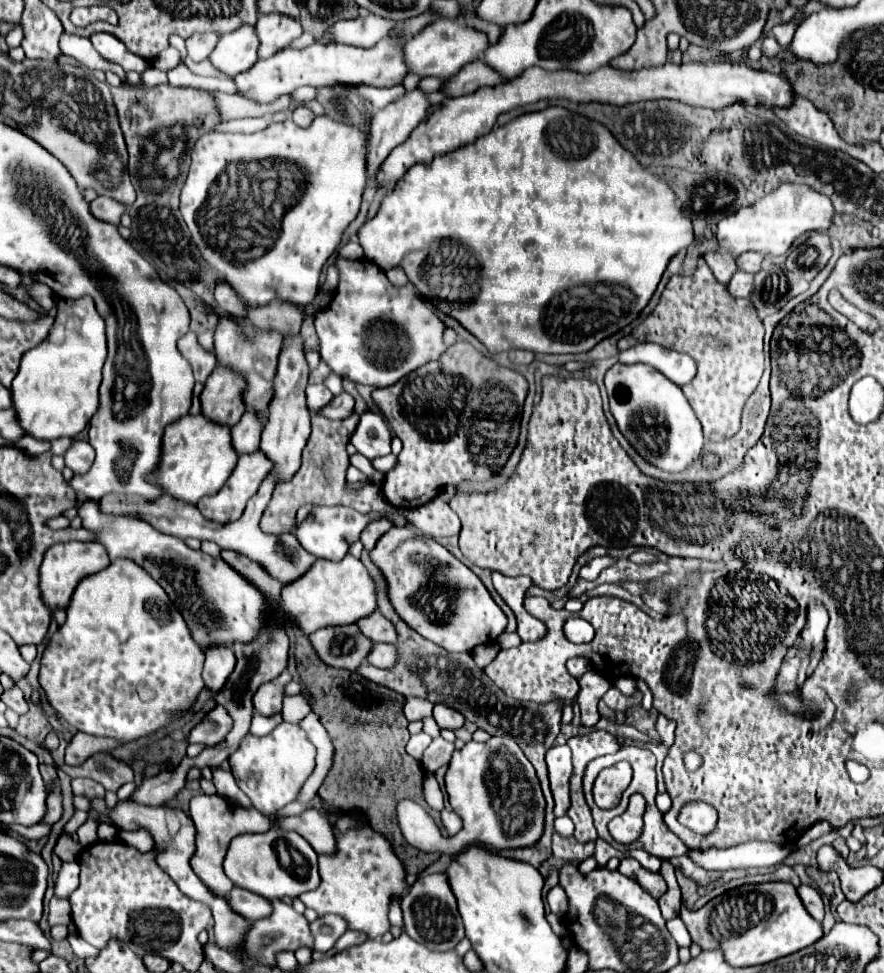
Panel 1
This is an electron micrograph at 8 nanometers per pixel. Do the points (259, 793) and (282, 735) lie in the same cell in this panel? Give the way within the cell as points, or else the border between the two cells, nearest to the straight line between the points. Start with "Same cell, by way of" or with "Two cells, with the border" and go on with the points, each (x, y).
Same cell, by way of (271, 774)

